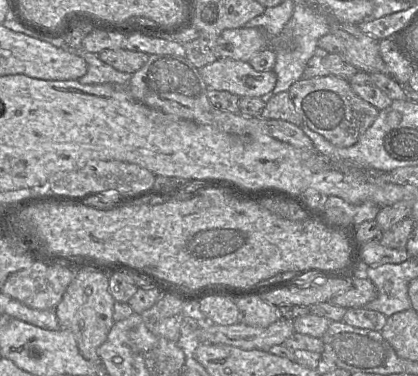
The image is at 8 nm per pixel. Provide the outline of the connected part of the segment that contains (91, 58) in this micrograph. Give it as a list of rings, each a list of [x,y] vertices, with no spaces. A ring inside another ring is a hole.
[[[84,49],[73,51],[84,58],[88,64],[87,73],[77,79],[81,84],[114,83],[120,86],[128,86],[131,74],[116,70],[111,65],[103,62],[98,54],[88,52]]]

